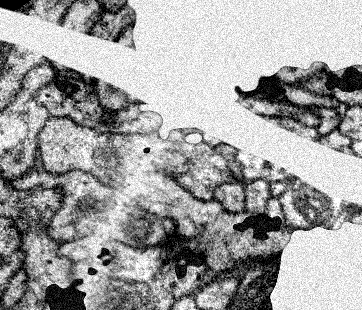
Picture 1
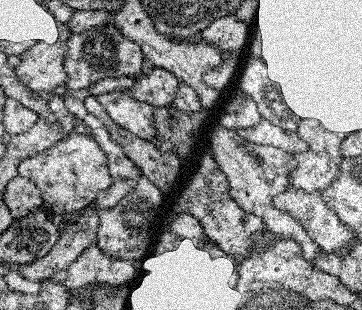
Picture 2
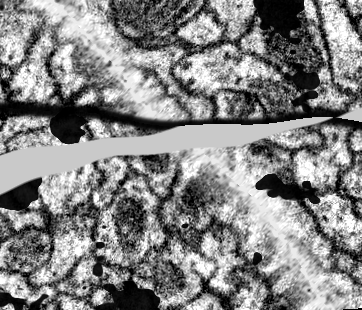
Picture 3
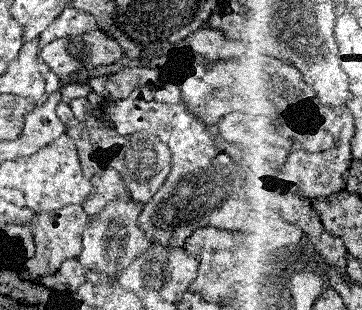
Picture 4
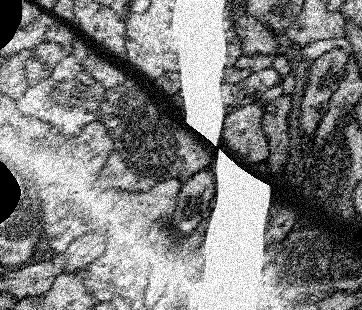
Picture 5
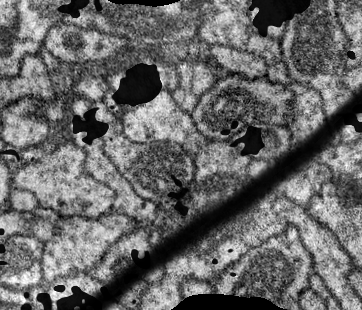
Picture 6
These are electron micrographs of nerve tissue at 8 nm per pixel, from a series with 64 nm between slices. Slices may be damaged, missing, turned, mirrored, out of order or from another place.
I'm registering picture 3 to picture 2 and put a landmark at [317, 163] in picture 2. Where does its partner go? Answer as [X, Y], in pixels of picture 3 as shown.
[329, 157]

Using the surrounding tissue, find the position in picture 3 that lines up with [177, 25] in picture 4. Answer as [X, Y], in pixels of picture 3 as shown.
[167, 20]

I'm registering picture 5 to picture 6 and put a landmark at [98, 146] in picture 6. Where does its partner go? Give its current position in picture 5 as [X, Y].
[235, 75]

